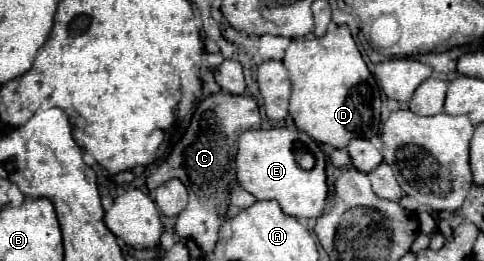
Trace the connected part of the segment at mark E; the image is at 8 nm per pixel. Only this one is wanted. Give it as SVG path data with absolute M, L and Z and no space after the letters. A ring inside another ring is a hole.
M250 128L238 138L236 154L236 176L238 184L250 192L256 200L276 200L280 210L294 218L314 218L324 208L326 198L326 178L324 178L324 154L318 150L314 140L300 130L282 128ZM300 150L314 158L312 168L302 168L298 164Z

